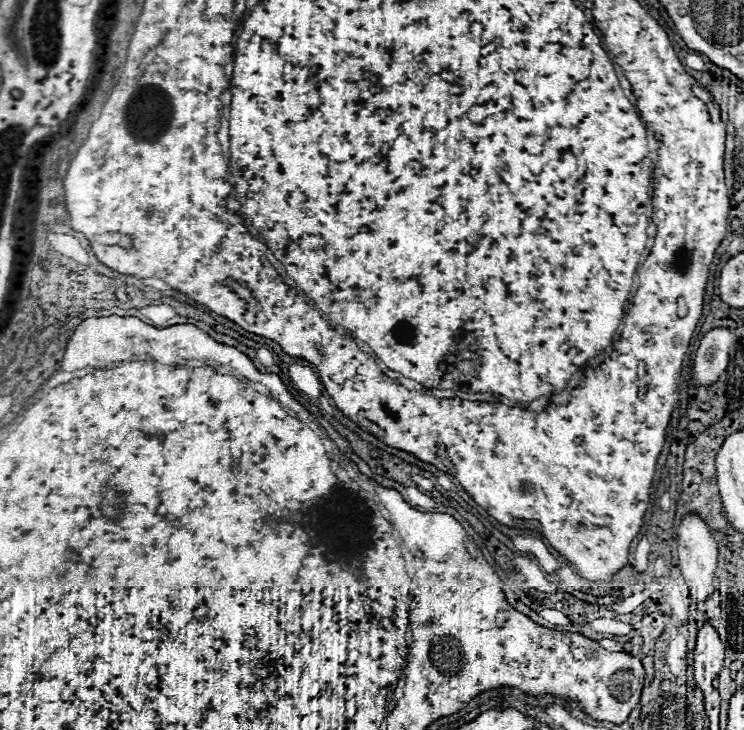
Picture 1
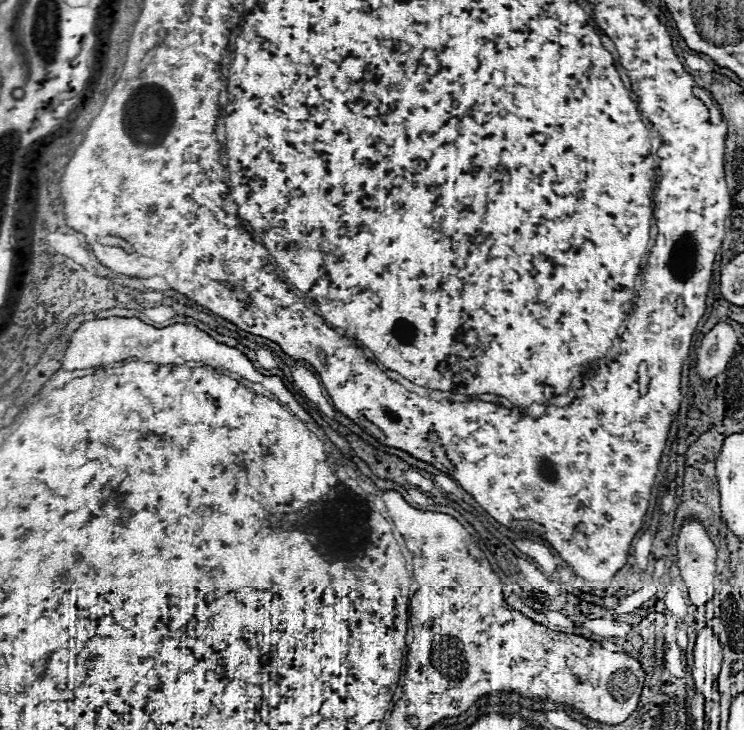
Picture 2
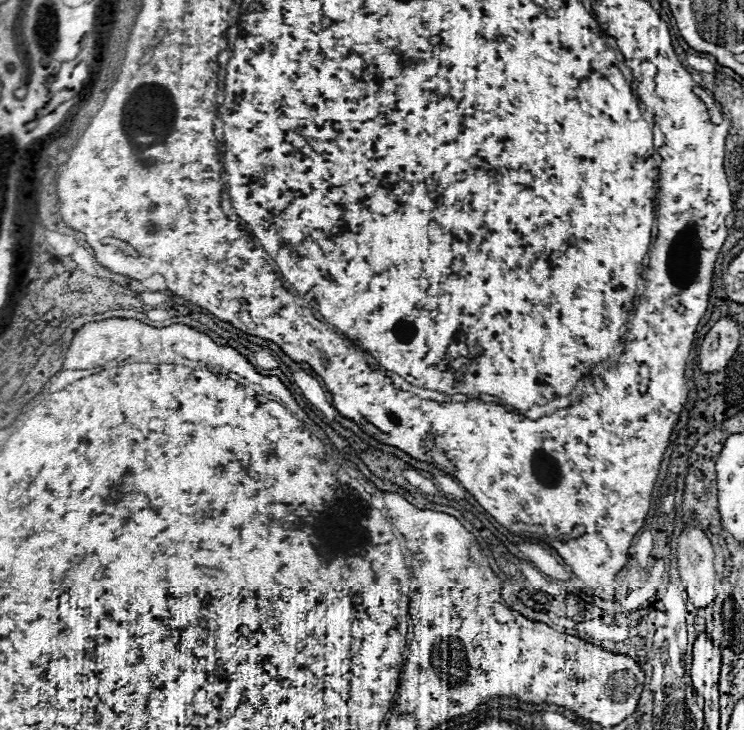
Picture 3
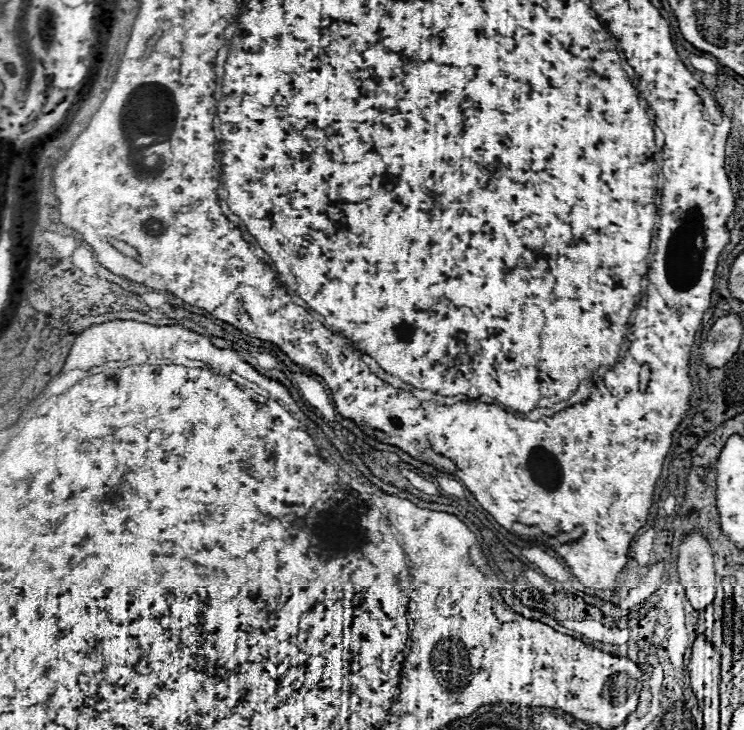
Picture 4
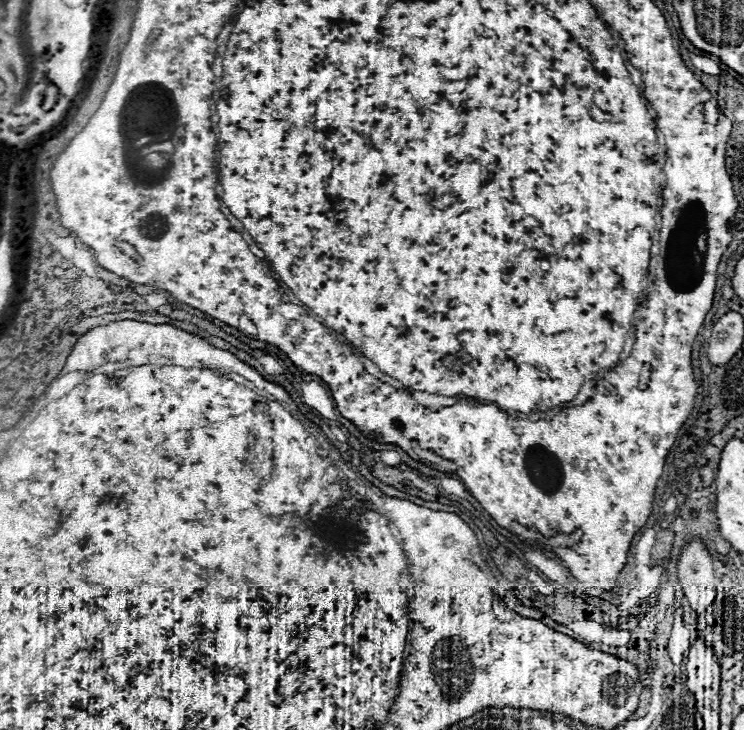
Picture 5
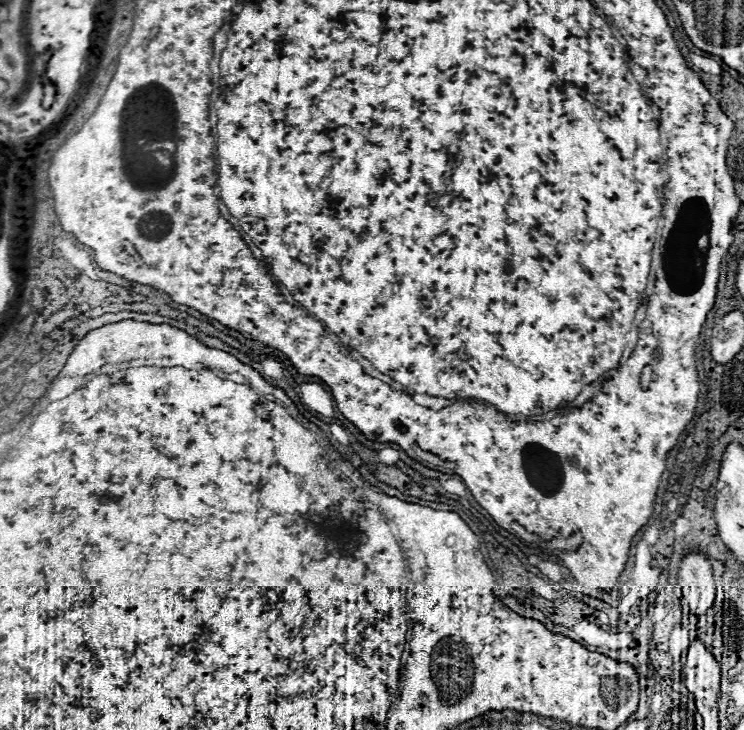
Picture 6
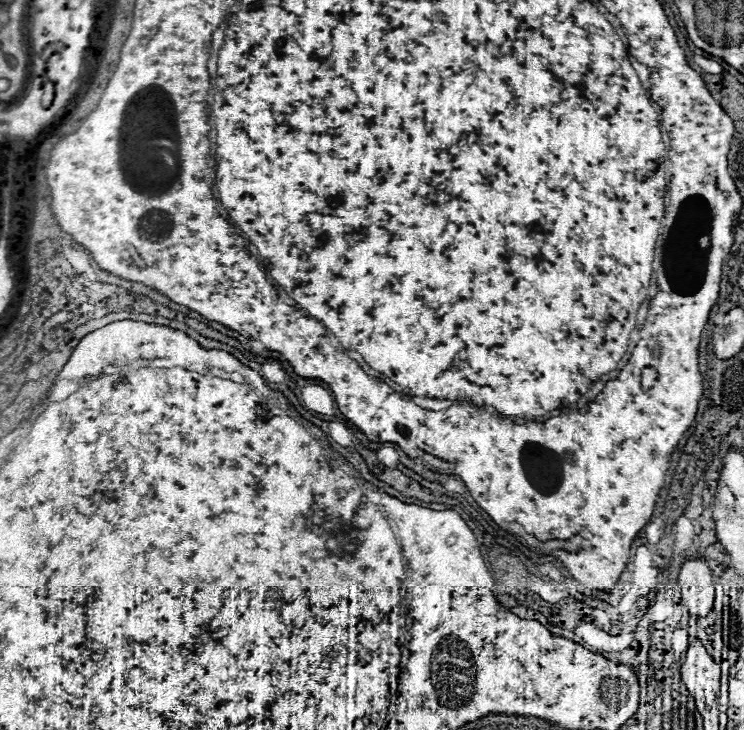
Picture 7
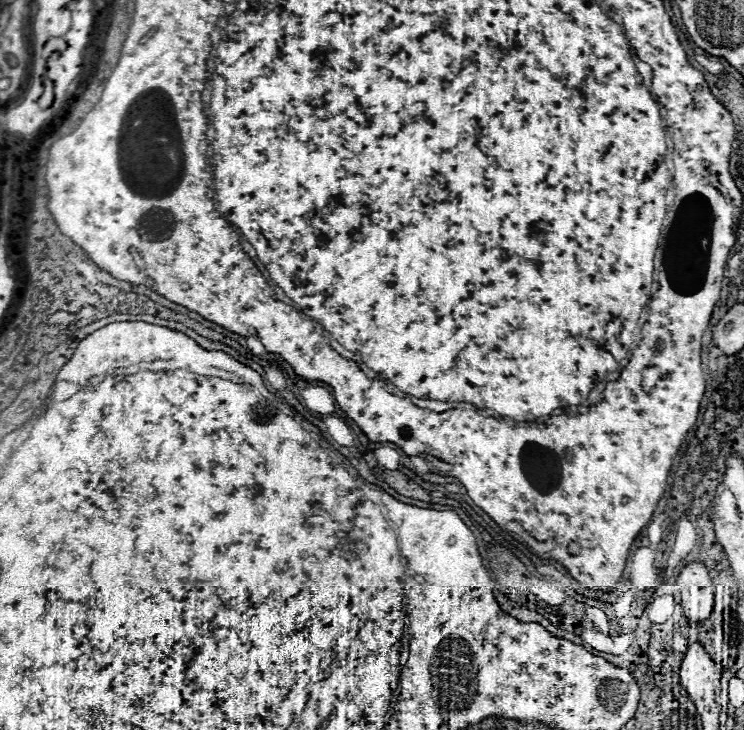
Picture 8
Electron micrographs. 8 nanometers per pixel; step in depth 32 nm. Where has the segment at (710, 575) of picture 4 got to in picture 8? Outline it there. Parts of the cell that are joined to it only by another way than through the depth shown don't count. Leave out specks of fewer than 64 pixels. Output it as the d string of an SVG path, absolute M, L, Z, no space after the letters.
M696 562L684 566L676 580L676 588L686 610L686 620L694 626L702 624L710 616L714 606L712 580L708 576L708 570Z

